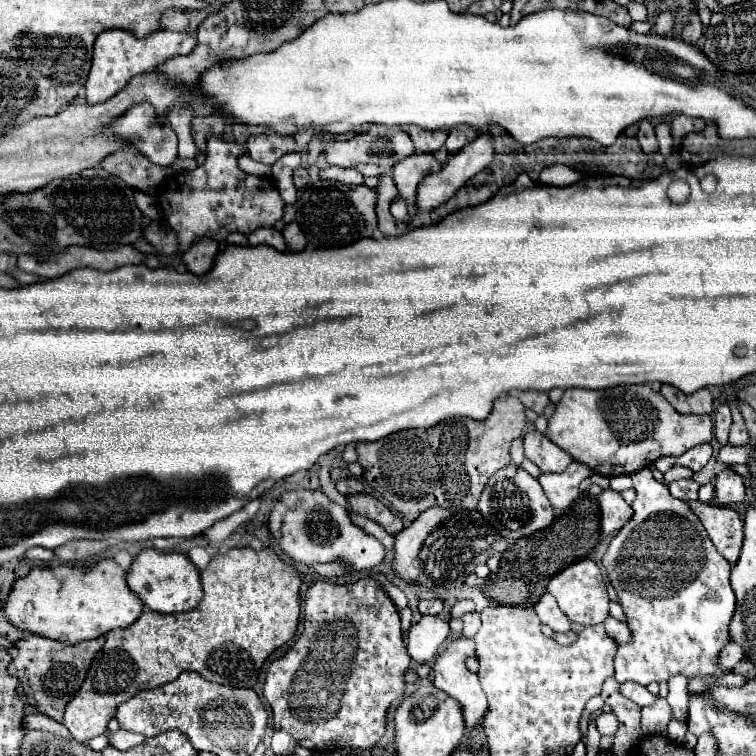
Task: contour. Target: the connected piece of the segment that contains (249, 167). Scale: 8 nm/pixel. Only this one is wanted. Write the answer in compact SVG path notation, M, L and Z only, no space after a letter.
M248 155L238 157L240 168L247 174L255 174L258 176L270 178L272 175L272 166L264 165L251 159Z

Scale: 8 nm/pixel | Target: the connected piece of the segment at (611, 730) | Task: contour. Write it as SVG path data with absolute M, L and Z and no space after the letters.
M601 714L601 716L595 720L595 726L597 726L597 730L599 730L601 736L615 736L619 722L617 722L615 714Z

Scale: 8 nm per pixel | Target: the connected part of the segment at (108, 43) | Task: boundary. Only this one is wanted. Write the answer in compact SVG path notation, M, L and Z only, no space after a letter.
M113 28L105 30L99 34L93 50L93 64L91 72L87 76L87 102L89 104L99 104L115 96L135 74L143 74L159 66L161 62L173 58L175 54L189 54L195 46L195 36L191 34L181 34L181 32L171 32L171 30L159 30L155 34L149 34L145 38L135 38L131 32Z

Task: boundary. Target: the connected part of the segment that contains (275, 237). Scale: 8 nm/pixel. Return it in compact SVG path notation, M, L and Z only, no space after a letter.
M259 228L253 234L249 234L249 242L251 242L251 246L267 244L267 246L273 246L275 250L279 250L279 252L287 250L287 242L285 242L281 230L277 230L277 228Z

